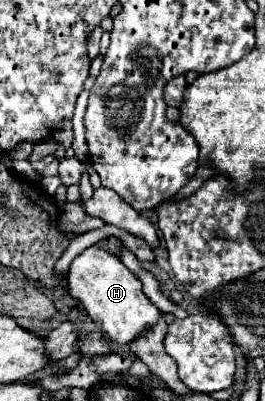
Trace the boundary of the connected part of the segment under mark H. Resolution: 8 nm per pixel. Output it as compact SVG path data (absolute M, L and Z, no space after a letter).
M96 244L74 258L68 270L68 286L70 294L84 304L86 312L100 328L104 338L120 350L126 350L146 330L154 328L162 314L158 306L152 304L142 292L142 282L116 256L98 248Z

